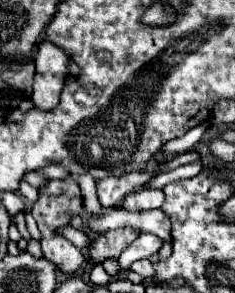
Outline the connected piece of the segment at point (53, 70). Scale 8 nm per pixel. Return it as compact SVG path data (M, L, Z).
M42 41L36 51L36 77L32 101L38 109L50 111L58 105L64 81L68 77L68 65L72 57L50 41Z

